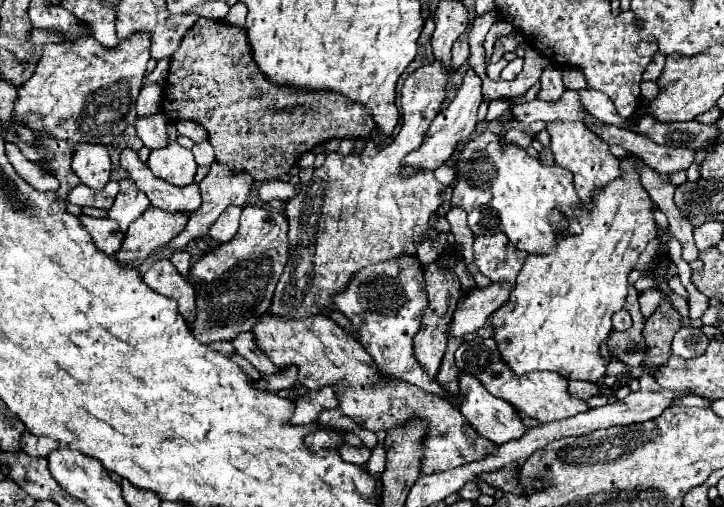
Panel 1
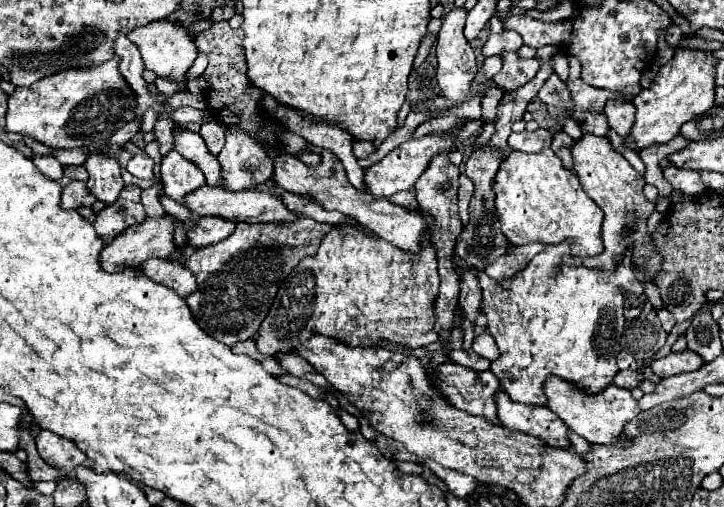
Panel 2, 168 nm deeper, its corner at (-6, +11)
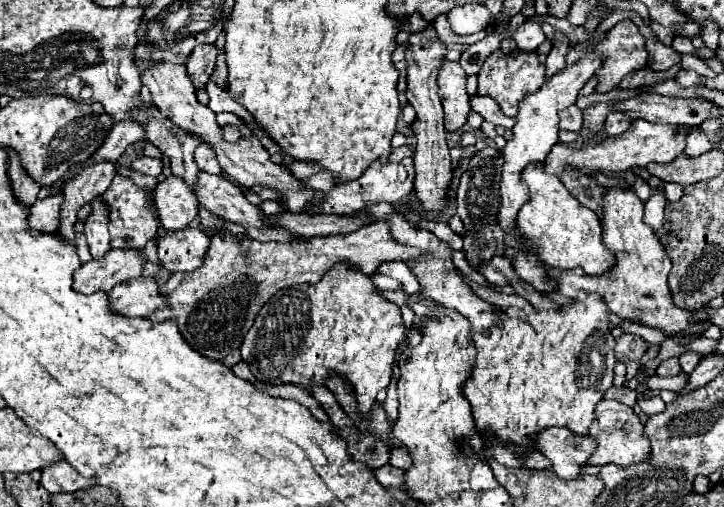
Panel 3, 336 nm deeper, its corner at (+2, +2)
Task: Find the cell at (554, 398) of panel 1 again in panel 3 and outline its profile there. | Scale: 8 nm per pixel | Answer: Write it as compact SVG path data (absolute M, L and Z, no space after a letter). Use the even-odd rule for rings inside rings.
M600 400L600 404L596 406L596 420L590 426L590 434L598 446L592 454L592 458L588 458L588 464L608 464L608 462L616 462L620 466L630 466L636 462L644 462L648 460L648 450L650 450L650 442L648 438L644 438L644 426L640 422L640 418L634 414L634 410L626 404L620 404L616 400Z

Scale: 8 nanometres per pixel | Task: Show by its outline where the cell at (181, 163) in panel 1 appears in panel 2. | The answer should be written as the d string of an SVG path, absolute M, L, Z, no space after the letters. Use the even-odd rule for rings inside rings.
M176 149L162 159L160 177L164 183L164 193L180 205L184 205L184 197L188 193L196 191L206 183L202 171L180 153L176 153Z

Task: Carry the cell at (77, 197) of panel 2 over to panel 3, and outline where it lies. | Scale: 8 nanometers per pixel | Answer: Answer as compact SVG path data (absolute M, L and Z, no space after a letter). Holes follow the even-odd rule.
M62 192L50 194L44 200L38 200L30 208L28 222L32 222L32 226L36 226L36 230L56 232L58 226L60 226L60 206L62 206L62 202L64 202Z

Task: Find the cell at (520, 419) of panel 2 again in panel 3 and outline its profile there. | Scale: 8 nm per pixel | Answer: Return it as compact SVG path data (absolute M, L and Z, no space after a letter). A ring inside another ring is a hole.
M546 428L538 434L532 434L534 448L542 452L550 462L554 474L560 478L576 478L580 474L580 466L588 462L588 456L596 448L596 440L588 436L588 446L580 436L572 438L568 428Z

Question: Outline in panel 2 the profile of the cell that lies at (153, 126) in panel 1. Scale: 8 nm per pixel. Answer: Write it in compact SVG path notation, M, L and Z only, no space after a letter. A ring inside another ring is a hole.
M174 129L174 149L178 153L182 153L188 161L192 161L204 173L208 185L212 185L212 187L224 185L224 181L220 177L220 163L216 156L206 149L204 139L198 133Z

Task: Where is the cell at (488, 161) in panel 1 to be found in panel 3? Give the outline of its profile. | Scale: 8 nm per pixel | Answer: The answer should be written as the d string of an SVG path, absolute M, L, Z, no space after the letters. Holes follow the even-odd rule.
M532 162L528 164L520 178L524 184L528 184L530 188L530 200L520 208L518 216L516 216L516 228L514 232L506 232L504 234L504 244L512 246L512 248L526 248L532 256L538 256L544 264L560 268L560 270L568 270L568 268L584 268L586 274L600 274L606 272L614 266L614 254L602 244L602 228L600 228L600 218L596 216L596 212L592 212L590 208L582 206L560 182L558 176L548 174L544 162Z

